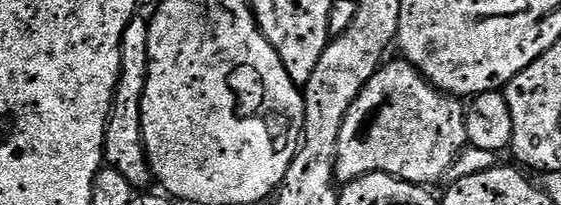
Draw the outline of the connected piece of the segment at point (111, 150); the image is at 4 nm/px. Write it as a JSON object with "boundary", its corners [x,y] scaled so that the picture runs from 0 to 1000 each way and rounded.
{"boundary":[[[251,78],[234,98],[219,171],[217,361],[212,371],[210,439],[200,507],[198,576],[191,610],[185,756],[193,795],[228,878],[239,917],[271,893],[273,863],[255,707],[255,600],[250,585],[257,420],[262,410],[264,332],[264,127],[266,107]]]}

